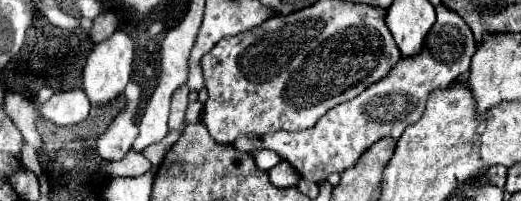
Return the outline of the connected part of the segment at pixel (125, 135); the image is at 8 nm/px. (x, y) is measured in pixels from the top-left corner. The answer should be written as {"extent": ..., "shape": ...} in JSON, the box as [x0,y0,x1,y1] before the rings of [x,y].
{"extent":[97,80,141,159],"shape":[[[131,80],[125,88],[124,96],[127,103],[123,111],[113,119],[107,131],[101,133],[97,139],[97,153],[101,159],[123,159],[138,135],[135,115],[137,115],[139,99],[141,99],[141,89]]]}

